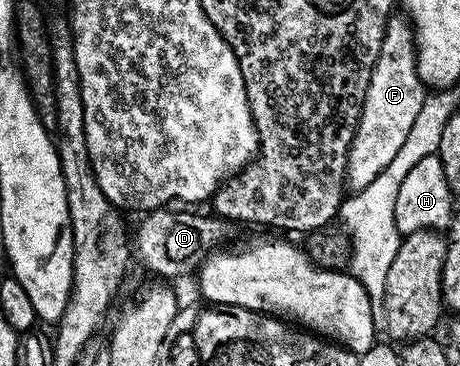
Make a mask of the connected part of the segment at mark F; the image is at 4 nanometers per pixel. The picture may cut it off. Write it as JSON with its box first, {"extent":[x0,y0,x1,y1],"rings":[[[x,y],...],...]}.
{"extent":[346,17,425,191],"rings":[[[395,17],[387,19],[381,52],[377,56],[377,64],[373,64],[373,76],[369,80],[359,123],[347,153],[346,185],[352,191],[365,188],[376,176],[381,176],[385,168],[389,168],[389,163],[393,161],[393,156],[397,156],[401,144],[405,144],[409,128],[413,128],[413,120],[417,120],[417,112],[421,112],[425,97],[425,87],[419,79],[415,59],[415,31],[406,17]]]}

